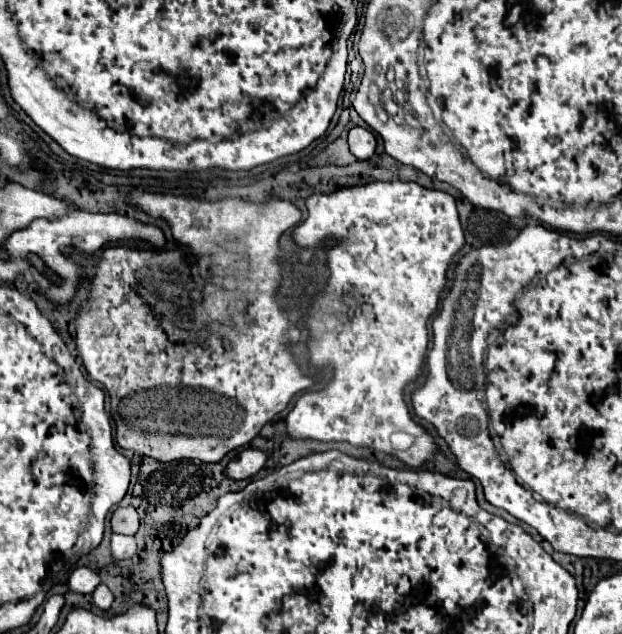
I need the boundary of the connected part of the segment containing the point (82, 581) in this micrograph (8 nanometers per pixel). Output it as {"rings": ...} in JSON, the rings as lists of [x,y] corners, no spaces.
{"rings":[[[88,567],[74,569],[68,579],[68,587],[74,593],[92,593],[98,585],[100,585],[100,577],[96,575],[96,571],[92,571]]]}

